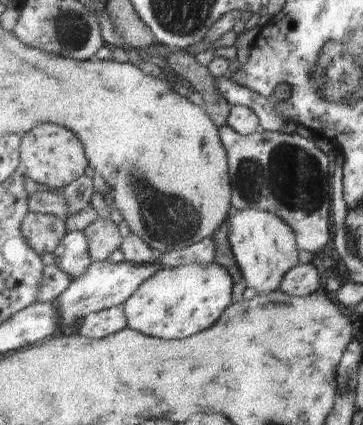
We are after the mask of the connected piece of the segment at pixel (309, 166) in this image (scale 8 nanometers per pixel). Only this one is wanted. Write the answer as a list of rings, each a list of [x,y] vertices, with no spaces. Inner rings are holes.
[[[230,125],[220,129],[224,145],[228,148],[230,155],[235,210],[241,212],[258,208],[277,213],[292,226],[301,252],[308,251],[316,256],[318,253],[324,253],[326,243],[330,243],[330,239],[332,239],[330,219],[332,219],[333,198],[330,193],[330,185],[326,181],[328,169],[330,169],[330,156],[326,155],[326,152],[318,145],[316,136],[306,138],[300,133],[287,134],[264,129],[262,133],[256,132],[246,137]]]

